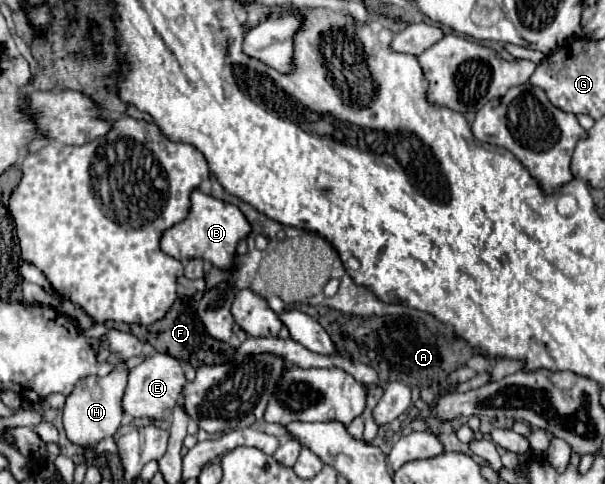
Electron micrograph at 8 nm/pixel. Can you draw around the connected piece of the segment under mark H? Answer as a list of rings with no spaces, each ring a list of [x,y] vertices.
[[[125,363],[117,365],[107,377],[87,377],[77,385],[77,389],[67,397],[63,407],[63,425],[71,443],[81,447],[95,447],[105,437],[113,437],[121,427],[121,397],[127,385]]]

